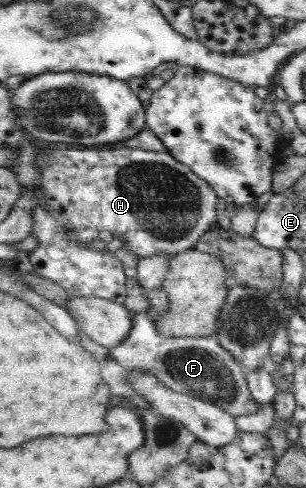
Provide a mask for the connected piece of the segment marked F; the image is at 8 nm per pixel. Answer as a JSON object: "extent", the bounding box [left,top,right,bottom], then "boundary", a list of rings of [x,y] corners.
{"extent":[109,312,263,417],"boundary":[[[135,312],[133,327],[116,346],[110,347],[109,353],[123,367],[139,368],[151,372],[165,387],[191,397],[214,403],[225,412],[237,417],[241,414],[252,414],[263,403],[256,403],[248,388],[246,371],[243,365],[221,347],[215,335],[191,337],[165,337],[147,312]]]}

